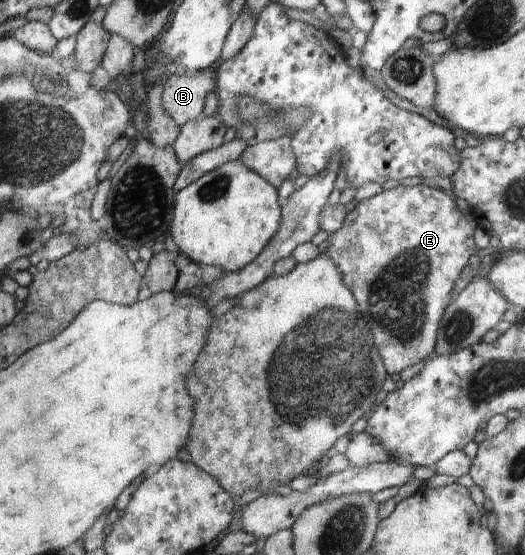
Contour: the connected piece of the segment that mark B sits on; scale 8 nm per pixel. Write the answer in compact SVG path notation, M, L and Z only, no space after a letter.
M211 68L180 76L165 75L162 105L179 126L203 116L205 96L215 90L215 72Z

